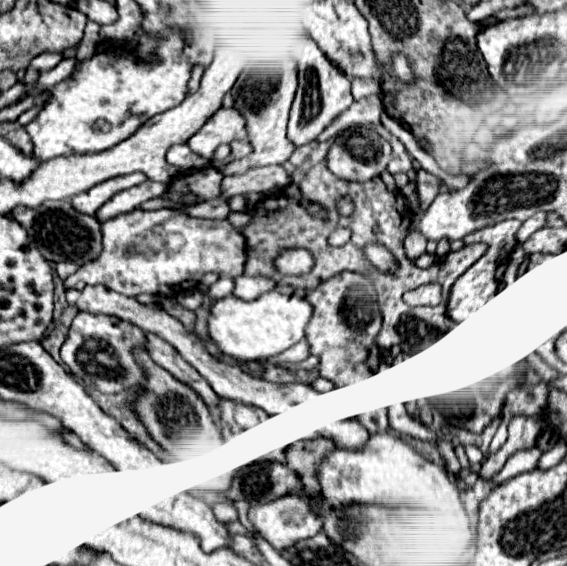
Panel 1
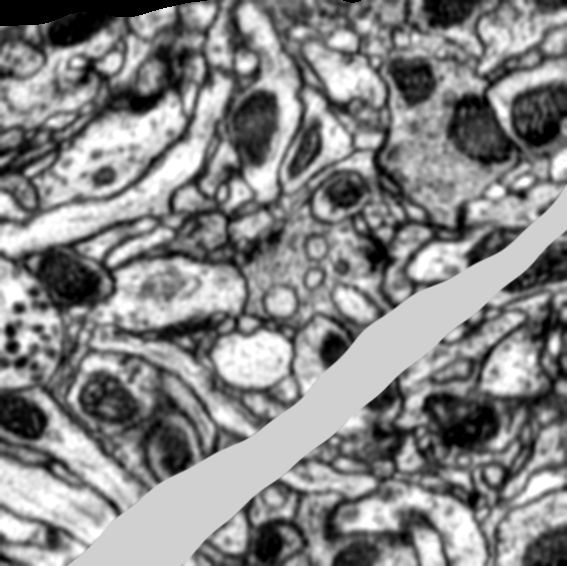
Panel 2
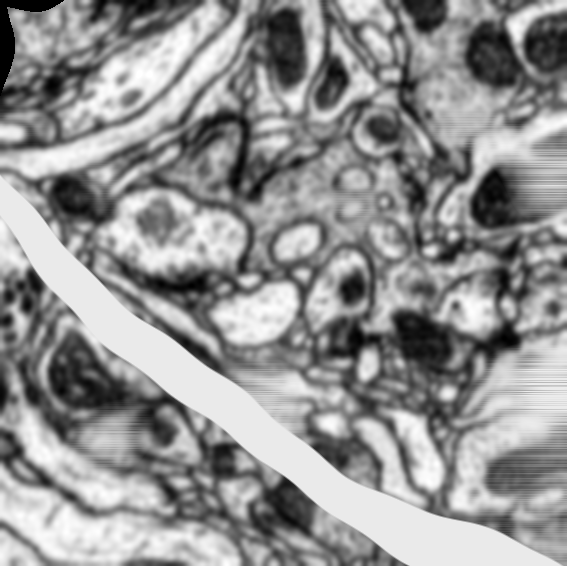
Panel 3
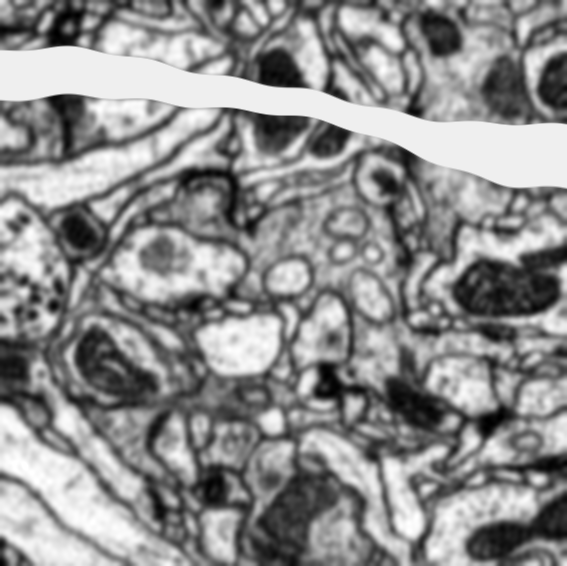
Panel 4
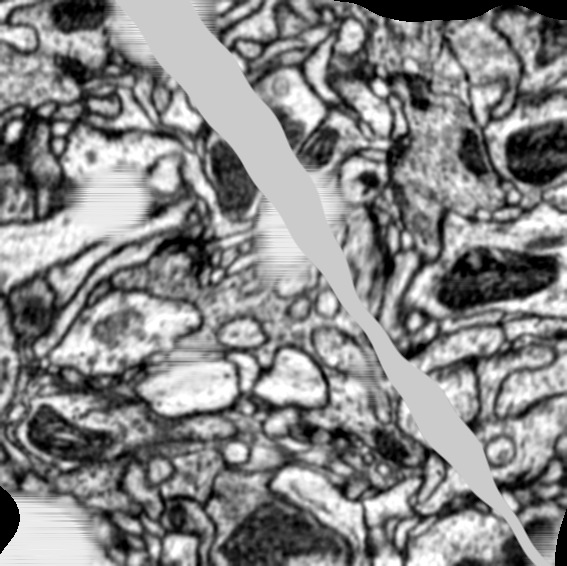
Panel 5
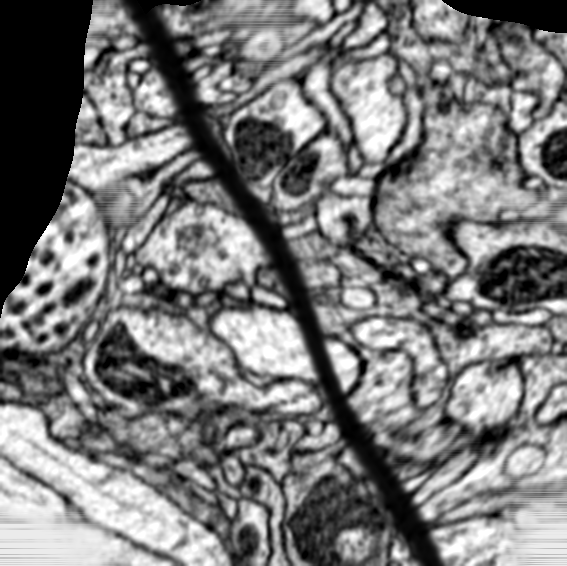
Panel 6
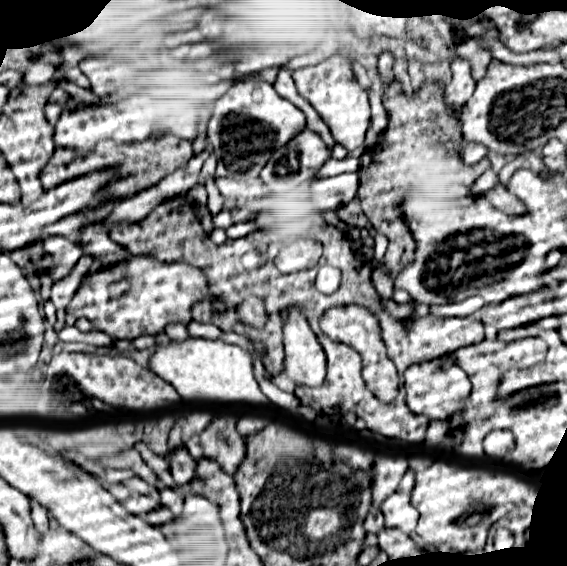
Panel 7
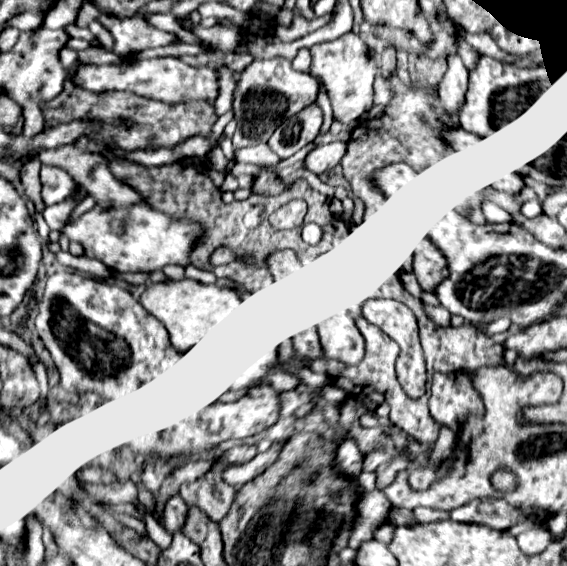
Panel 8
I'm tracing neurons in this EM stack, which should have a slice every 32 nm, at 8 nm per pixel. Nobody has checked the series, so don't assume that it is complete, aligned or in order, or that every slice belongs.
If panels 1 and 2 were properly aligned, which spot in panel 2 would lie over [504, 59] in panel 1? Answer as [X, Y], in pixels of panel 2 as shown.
[514, 113]

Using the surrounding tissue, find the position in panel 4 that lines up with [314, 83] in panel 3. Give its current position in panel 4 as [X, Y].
[313, 134]

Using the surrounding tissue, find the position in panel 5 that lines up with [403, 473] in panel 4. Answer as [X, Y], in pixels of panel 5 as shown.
[383, 516]

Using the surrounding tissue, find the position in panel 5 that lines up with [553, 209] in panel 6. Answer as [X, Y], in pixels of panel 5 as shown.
[525, 213]

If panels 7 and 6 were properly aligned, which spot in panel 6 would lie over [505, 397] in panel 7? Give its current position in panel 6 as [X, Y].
[551, 413]

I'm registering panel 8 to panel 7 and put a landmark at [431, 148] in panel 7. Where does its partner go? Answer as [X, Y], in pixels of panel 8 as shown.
[425, 131]

